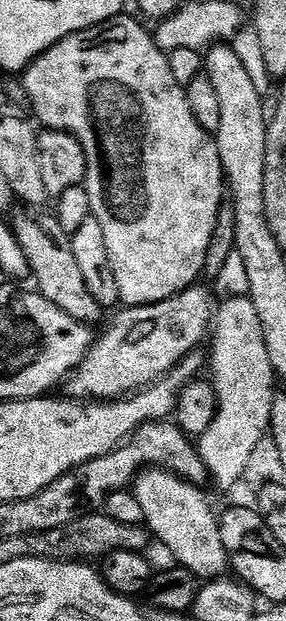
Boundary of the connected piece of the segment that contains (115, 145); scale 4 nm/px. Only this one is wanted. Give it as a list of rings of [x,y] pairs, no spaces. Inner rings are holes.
[[[127,16],[110,17],[108,21],[94,25],[92,29],[61,39],[27,66],[21,80],[29,95],[30,112],[35,113],[34,120],[43,129],[56,129],[73,135],[85,151],[85,188],[89,195],[89,207],[91,215],[97,219],[97,223],[101,223],[101,232],[105,235],[105,248],[109,250],[109,267],[113,267],[113,279],[117,279],[120,302],[124,306],[152,305],[192,288],[198,282],[195,280],[204,276],[205,255],[209,251],[209,239],[213,239],[213,227],[217,227],[217,215],[225,196],[225,182],[221,155],[215,146],[214,136],[207,133],[205,127],[201,127],[201,123],[197,123],[193,110],[189,107],[186,88],[179,85],[177,79],[173,79],[173,71],[169,71],[167,54],[159,50],[149,29],[138,25],[133,18]]]

